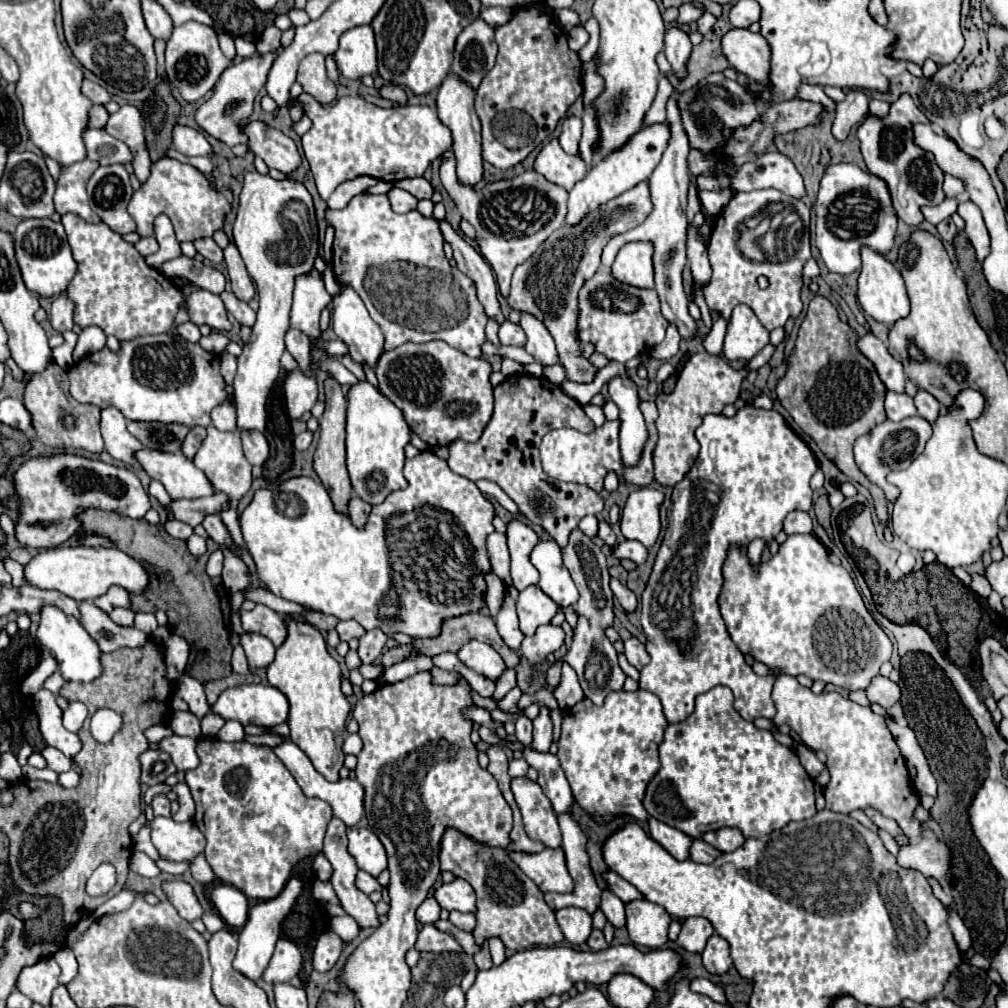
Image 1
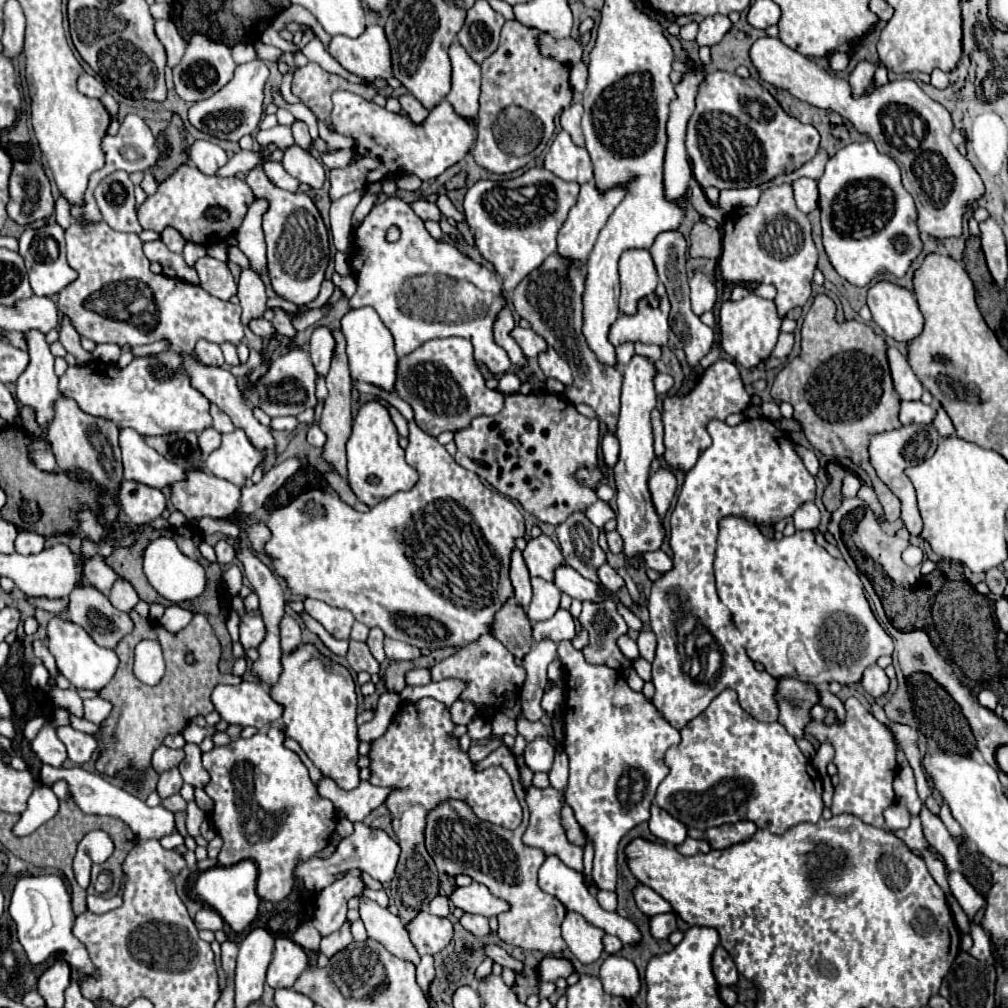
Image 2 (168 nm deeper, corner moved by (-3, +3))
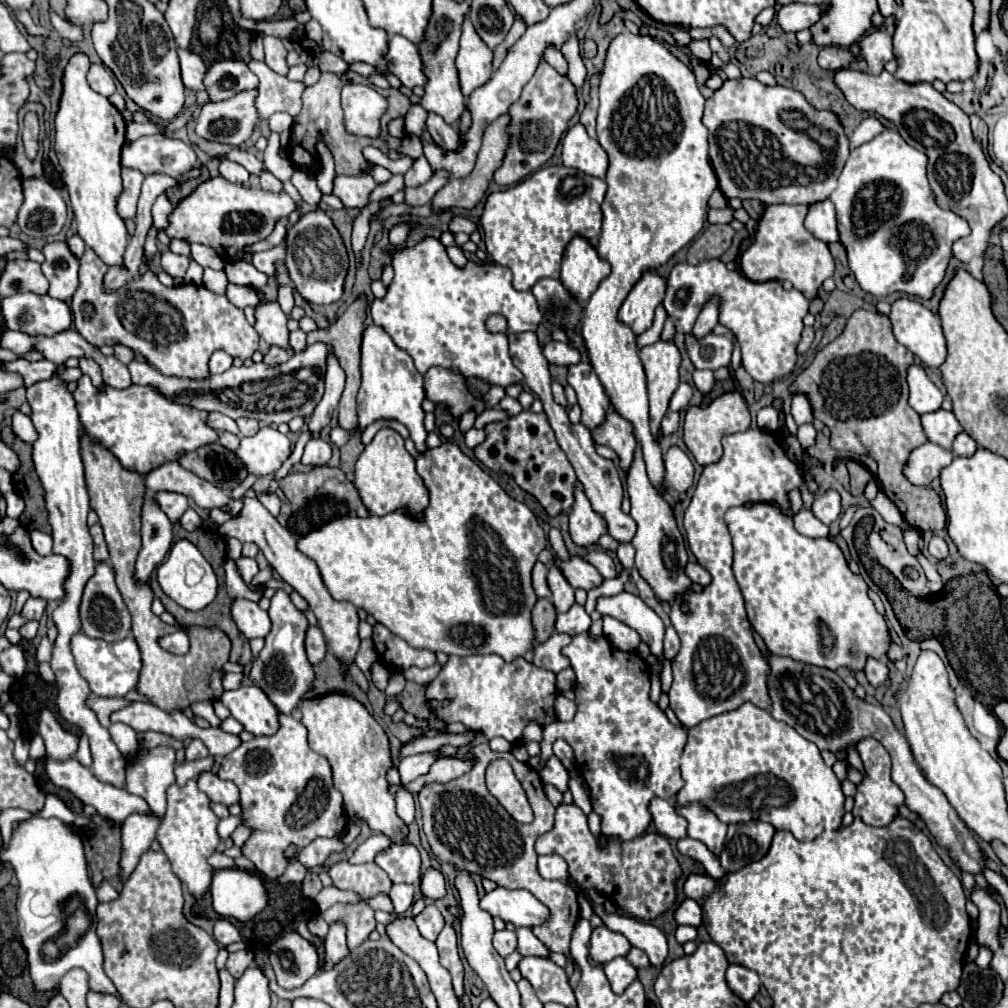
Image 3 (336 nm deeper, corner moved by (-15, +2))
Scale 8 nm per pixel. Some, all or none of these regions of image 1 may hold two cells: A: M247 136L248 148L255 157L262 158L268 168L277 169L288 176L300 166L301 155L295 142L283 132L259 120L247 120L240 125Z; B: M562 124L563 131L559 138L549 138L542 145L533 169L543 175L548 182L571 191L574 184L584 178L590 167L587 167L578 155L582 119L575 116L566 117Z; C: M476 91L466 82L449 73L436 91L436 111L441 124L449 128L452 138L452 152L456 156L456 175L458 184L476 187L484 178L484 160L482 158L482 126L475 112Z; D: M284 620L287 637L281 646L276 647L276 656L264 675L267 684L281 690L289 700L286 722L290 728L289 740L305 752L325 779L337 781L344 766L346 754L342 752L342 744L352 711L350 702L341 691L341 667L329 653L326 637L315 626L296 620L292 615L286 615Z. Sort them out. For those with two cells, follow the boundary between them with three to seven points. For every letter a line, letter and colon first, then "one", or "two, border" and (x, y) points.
A: one
B: two, border (558, 138), (558, 144), (564, 151), (577, 155)
C: one
D: one

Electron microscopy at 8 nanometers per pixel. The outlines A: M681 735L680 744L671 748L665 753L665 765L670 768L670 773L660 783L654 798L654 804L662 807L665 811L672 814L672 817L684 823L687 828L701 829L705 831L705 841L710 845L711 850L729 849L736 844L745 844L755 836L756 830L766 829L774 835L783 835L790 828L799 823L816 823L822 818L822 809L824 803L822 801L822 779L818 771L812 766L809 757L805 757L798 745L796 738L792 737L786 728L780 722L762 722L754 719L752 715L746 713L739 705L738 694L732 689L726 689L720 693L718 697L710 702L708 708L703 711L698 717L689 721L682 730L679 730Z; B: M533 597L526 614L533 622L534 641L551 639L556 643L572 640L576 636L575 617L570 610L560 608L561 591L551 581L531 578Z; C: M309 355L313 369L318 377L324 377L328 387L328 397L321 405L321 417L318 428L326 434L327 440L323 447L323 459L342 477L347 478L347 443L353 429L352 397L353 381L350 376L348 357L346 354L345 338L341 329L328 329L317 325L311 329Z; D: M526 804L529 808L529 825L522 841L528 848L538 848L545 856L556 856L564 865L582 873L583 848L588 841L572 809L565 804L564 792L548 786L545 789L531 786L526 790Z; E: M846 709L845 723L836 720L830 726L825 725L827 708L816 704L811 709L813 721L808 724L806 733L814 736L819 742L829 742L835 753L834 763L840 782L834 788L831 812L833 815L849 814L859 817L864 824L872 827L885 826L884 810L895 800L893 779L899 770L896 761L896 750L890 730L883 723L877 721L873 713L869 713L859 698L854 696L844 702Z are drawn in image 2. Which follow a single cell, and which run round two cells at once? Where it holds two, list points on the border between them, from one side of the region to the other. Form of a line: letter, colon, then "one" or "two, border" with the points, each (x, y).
A: two, border (759, 828), (751, 820), (745, 819), (712, 826), (705, 831)
B: two, border (559, 607), (546, 620), (533, 622)
C: two, border (331, 331), (335, 346), (326, 377)
D: two, border (565, 804), (561, 808), (560, 821), (567, 838), (582, 848)
E: one

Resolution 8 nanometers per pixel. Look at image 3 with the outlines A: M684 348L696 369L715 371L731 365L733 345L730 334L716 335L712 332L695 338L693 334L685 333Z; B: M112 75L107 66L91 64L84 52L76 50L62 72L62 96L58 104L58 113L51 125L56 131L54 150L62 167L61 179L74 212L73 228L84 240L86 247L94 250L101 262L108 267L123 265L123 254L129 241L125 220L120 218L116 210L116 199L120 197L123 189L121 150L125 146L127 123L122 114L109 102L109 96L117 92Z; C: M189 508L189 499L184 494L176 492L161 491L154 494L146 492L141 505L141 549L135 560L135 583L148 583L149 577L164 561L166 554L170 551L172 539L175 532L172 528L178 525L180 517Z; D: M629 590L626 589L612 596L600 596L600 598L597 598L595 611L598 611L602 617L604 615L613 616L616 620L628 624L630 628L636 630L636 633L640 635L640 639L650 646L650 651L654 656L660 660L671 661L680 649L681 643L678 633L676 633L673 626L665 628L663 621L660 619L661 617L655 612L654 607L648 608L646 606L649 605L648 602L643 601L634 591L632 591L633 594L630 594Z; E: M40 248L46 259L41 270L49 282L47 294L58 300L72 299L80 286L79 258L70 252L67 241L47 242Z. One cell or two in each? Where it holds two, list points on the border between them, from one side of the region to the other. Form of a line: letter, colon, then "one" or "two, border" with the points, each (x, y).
A: one
B: two, border (91, 64), (86, 74), (87, 83), (95, 91), (108, 97)
C: two, border (154, 494), (155, 502), (175, 524)
D: two, border (665, 628), (662, 638), (662, 654), (664, 658)
E: one

